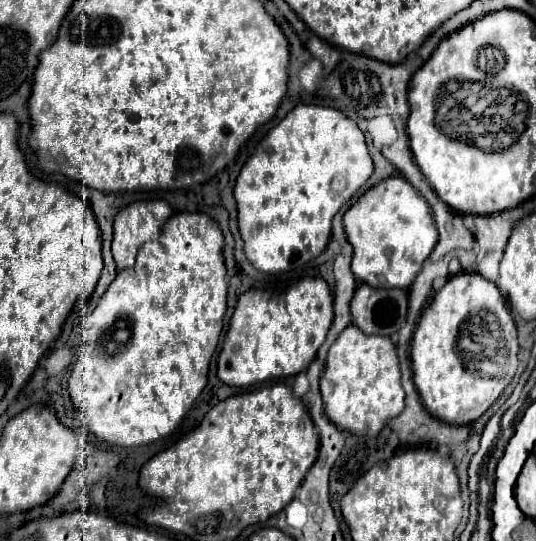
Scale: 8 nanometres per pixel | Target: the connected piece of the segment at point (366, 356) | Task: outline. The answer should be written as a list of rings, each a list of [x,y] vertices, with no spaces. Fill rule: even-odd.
[[[356,325],[344,329],[328,351],[326,371],[320,379],[320,391],[324,411],[340,431],[376,437],[380,429],[404,409],[400,365],[392,339],[366,335]]]

